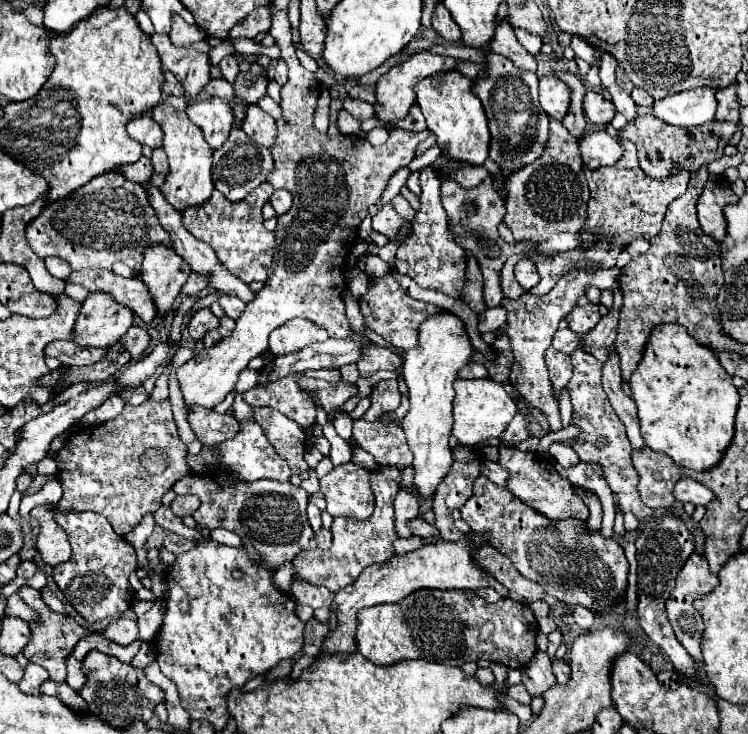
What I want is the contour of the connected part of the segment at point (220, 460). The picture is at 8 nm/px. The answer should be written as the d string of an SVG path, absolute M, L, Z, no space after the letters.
M253 420L251 422L241 422L241 432L235 438L219 444L217 450L219 450L219 454L215 454L213 448L203 446L199 456L195 456L195 458L187 456L187 464L197 474L211 476L211 478L215 478L221 472L229 472L229 474L235 474L237 478L241 478L245 482L253 482L253 480L259 480L259 478L271 478L271 480L277 480L277 482L289 482L291 470L289 470L287 462L281 460L275 454L275 448L265 438L261 426L257 422L253 422Z

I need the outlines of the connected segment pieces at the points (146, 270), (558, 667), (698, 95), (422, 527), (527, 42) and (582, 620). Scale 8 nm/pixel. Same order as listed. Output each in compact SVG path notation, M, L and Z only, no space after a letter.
M153 244L145 252L141 270L141 280L147 284L147 290L157 308L157 316L167 318L175 298L181 292L181 286L191 274L191 268L173 250Z
M553 658L553 672L555 672L559 684L565 684L565 682L571 678L571 668L569 668L569 664L565 664L563 660L555 660L555 658Z
M711 86L679 92L657 100L653 104L653 114L673 126L701 126L715 120L717 112L717 90Z
M413 518L411 522L409 522L409 528L411 528L411 532L413 534L417 534L417 536L423 536L423 538L431 538L431 536L437 536L437 530L435 530L435 526L431 526L431 524L427 524L423 518Z
M521 28L515 30L515 36L517 36L519 44L521 44L531 56L537 56L537 54L539 54L539 50L541 50L541 46L543 46L543 42L539 40L539 36L533 36L533 34L529 34L529 32L521 30Z
M575 606L573 618L575 618L575 622L577 622L583 630L591 630L591 628L593 628L593 618L595 618L595 614L593 614L591 610L587 610L587 608L583 608L583 606Z

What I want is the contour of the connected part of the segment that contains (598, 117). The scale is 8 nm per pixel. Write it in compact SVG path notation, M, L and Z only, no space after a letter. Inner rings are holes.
M589 90L585 94L585 102L583 102L583 110L587 114L587 118L593 124L609 124L615 116L615 106L613 102L605 100L601 92L593 92Z

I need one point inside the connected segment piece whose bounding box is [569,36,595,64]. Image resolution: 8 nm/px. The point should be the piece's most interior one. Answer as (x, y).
(582, 49)

